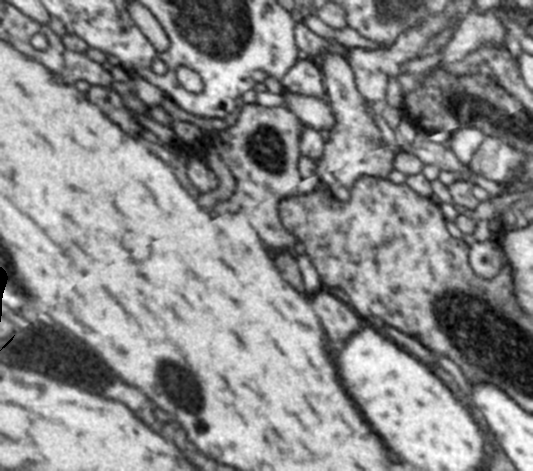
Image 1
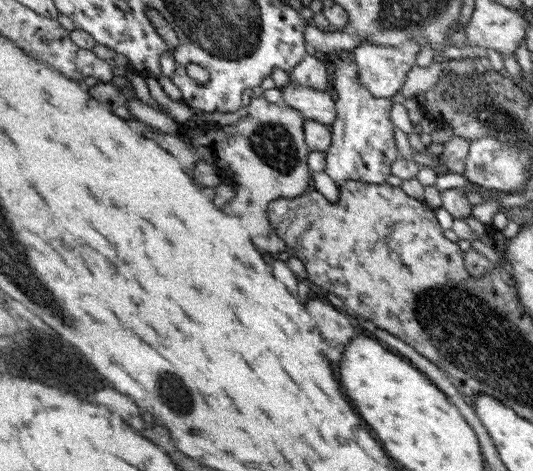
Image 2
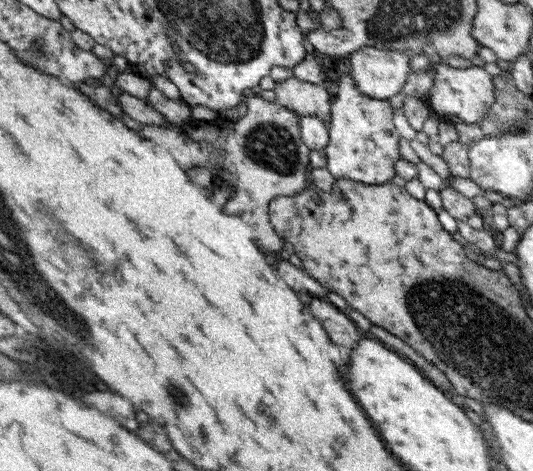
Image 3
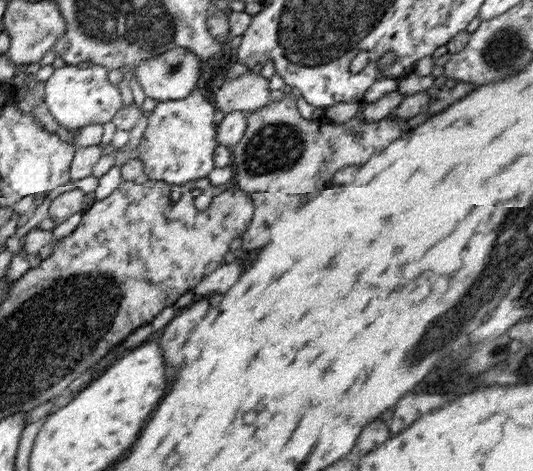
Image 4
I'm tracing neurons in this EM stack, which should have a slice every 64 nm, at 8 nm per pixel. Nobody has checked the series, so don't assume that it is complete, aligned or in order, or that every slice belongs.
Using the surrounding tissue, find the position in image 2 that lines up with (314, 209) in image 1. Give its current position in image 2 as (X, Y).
(305, 213)

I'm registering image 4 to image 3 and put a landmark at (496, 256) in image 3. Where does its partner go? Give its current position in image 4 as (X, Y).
(26, 256)

